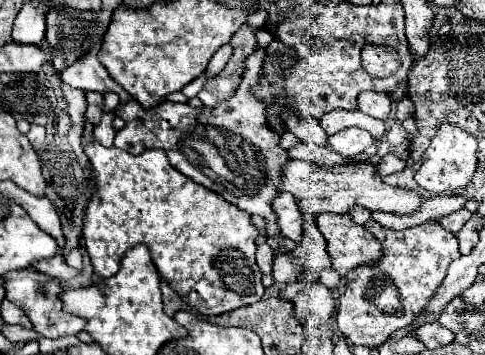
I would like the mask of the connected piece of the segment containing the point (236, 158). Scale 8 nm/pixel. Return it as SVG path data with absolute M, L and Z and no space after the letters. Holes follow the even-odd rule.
M259 29L255 35L261 49L245 59L243 77L233 97L225 99L217 107L203 107L203 109L195 109L187 103L163 101L161 105L155 107L155 115L153 111L149 115L149 111L145 111L133 99L125 107L117 109L117 115L125 119L125 127L117 131L115 147L131 155L141 155L147 149L167 151L169 163L177 171L191 177L199 185L215 191L235 207L265 217L269 223L267 235L275 237L279 235L279 227L275 225L275 213L271 209L271 201L279 195L277 187L281 185L285 169L283 165L287 165L291 159L287 151L279 145L281 135L267 125L263 101L253 93L253 87L259 83L259 71L265 57L265 47L273 41L273 35L265 29ZM207 125L227 129L227 153L215 153L213 145L203 141L203 127Z

